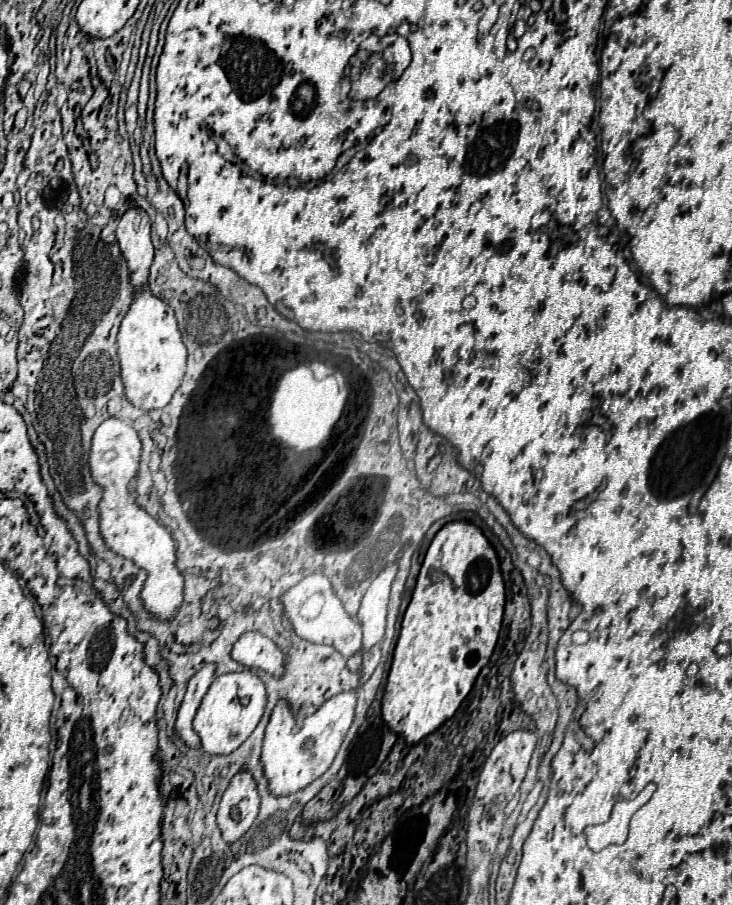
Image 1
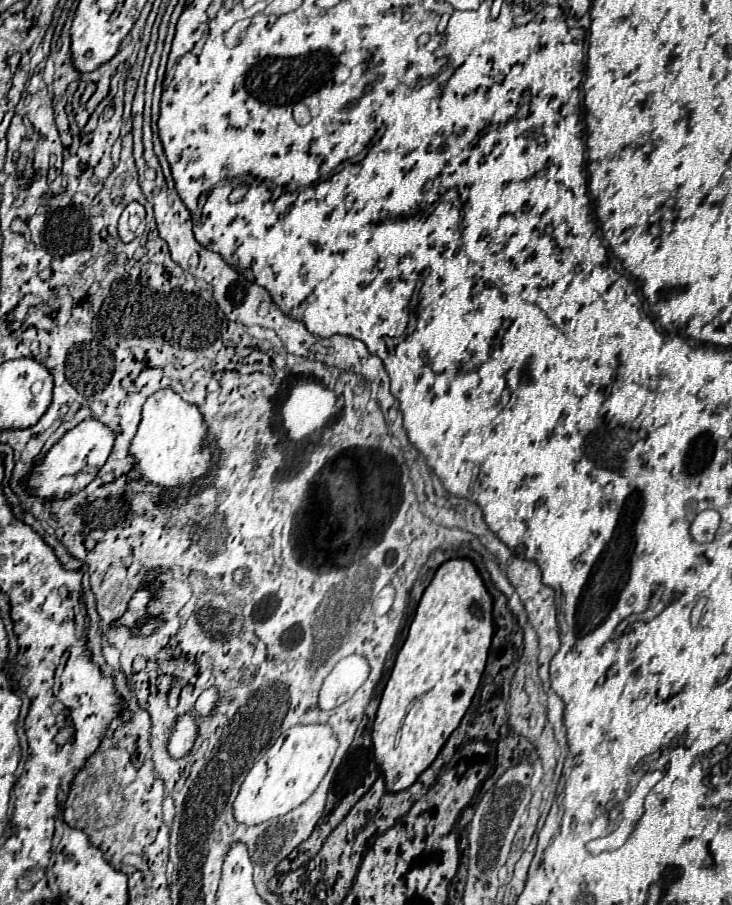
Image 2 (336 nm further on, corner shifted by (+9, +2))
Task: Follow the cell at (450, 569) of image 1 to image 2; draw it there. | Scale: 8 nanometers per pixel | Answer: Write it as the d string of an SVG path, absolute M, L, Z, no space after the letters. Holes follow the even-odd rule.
M469 559L443 563L425 589L372 726L375 761L389 793L399 793L419 779L467 713L493 637L491 607L491 595Z

